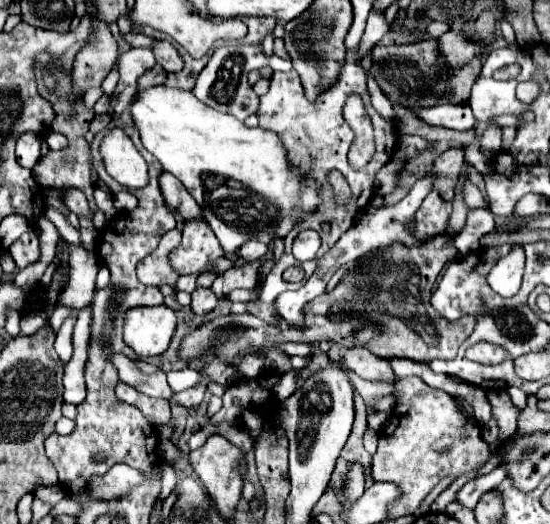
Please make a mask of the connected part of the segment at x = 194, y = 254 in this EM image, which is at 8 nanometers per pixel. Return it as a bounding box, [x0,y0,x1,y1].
[171,223,223,273]

